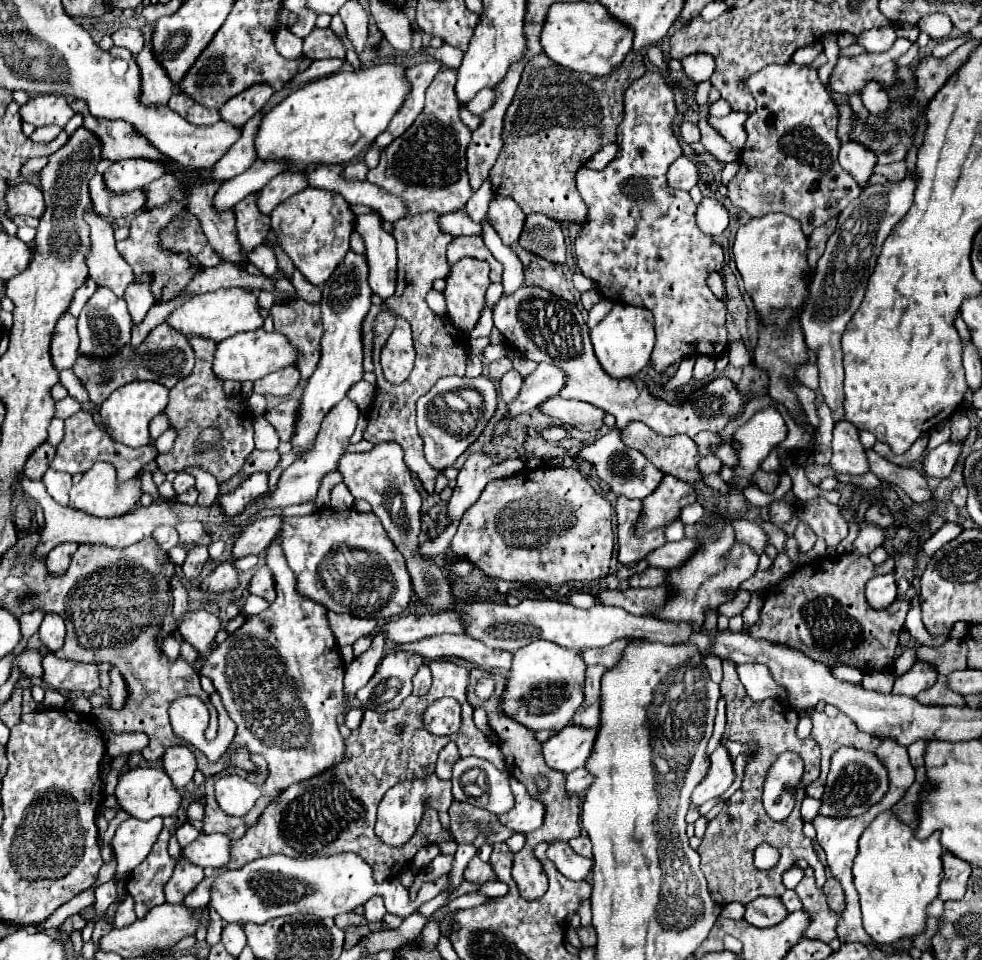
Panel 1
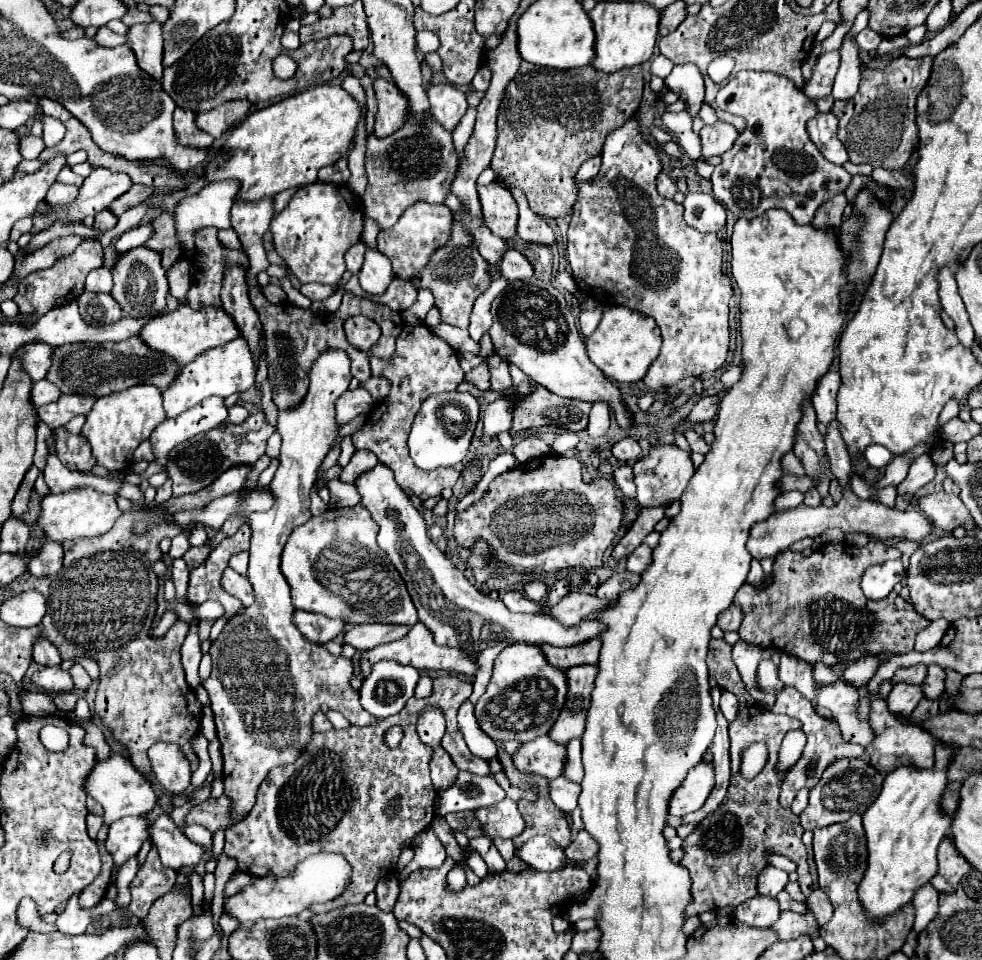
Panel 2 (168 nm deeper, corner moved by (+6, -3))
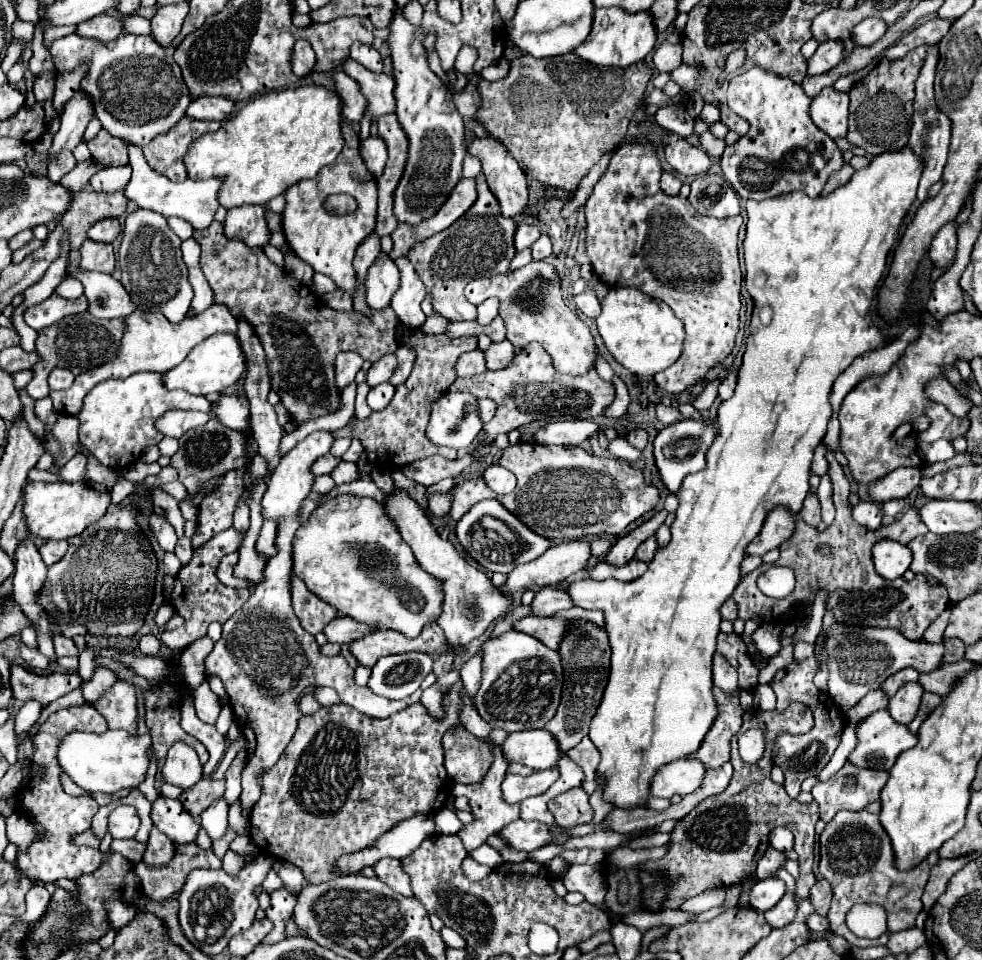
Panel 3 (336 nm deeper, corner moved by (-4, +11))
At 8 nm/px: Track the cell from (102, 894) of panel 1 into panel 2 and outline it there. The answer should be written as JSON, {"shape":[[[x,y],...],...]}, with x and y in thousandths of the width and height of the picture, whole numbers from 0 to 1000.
{"shape":[[[122,852],[110,863],[108,883],[116,894],[118,902],[124,902],[130,894],[138,892],[145,877],[151,873],[151,858],[145,852]]]}

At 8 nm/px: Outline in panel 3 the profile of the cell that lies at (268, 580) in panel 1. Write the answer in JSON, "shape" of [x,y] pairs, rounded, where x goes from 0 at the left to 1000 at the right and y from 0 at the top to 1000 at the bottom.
{"shape":[[[232,577],[224,583],[224,590],[222,590],[222,596],[220,600],[224,602],[226,608],[230,610],[236,610],[236,613],[253,613],[257,615],[259,610],[255,608],[255,604],[246,604],[242,600],[238,600],[238,588],[242,585],[242,577]]]}

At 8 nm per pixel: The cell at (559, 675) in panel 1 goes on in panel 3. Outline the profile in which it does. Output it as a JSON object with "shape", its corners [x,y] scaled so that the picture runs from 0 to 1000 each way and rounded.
{"shape":[[[519,656],[493,671],[491,715],[485,723],[485,740],[501,758],[513,758],[515,763],[554,758],[556,752],[560,752],[564,748],[564,742],[568,740],[572,715],[574,715],[574,700],[568,679],[556,675],[550,667],[546,667],[540,660]]]}

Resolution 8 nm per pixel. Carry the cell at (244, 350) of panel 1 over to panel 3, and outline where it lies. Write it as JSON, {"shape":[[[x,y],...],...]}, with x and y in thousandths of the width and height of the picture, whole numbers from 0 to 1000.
{"shape":[[[218,348],[204,356],[185,379],[175,383],[173,388],[167,390],[167,402],[171,406],[189,406],[193,410],[216,410],[216,408],[226,408],[232,402],[240,400],[246,392],[251,390],[251,371],[244,363],[242,350],[240,348]]]}

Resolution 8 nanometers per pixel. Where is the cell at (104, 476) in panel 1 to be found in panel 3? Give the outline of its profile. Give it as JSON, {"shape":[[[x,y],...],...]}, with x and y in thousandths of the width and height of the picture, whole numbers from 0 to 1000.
{"shape":[[[31,502],[24,508],[24,538],[31,550],[31,556],[45,563],[63,563],[84,556],[92,546],[100,544],[112,527],[112,508],[96,502]]]}

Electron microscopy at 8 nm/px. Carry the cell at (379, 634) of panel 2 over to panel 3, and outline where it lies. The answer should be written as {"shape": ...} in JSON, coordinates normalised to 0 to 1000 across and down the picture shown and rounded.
{"shape":[[[344,642],[340,644],[330,660],[334,663],[334,669],[346,669],[346,671],[356,671],[365,667],[367,663],[375,663],[377,658],[383,658],[385,654],[377,654],[365,646],[356,646],[356,642]]]}

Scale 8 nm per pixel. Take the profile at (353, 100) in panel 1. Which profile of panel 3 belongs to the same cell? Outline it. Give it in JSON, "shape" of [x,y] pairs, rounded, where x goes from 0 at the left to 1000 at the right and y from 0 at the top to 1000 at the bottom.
{"shape":[[[316,88],[287,96],[275,96],[251,106],[232,127],[226,127],[222,138],[204,142],[193,152],[193,158],[189,160],[189,177],[191,185],[196,188],[226,183],[228,192],[224,196],[222,208],[230,219],[234,219],[248,213],[273,213],[293,194],[312,185],[320,185],[326,175],[340,169],[348,154],[348,102],[342,98],[340,92]]]}

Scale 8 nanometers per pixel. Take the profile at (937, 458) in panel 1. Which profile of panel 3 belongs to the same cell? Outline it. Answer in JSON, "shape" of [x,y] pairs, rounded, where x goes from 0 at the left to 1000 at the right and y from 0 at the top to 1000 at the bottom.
{"shape":[[[929,485],[929,488],[912,488],[900,498],[896,498],[888,508],[886,517],[892,523],[902,523],[906,519],[923,519],[929,510],[935,508],[939,500],[941,485]]]}

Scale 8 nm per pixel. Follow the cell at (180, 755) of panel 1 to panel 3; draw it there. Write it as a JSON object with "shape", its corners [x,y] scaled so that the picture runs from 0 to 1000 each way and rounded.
{"shape":[[[185,773],[177,775],[169,788],[165,808],[169,815],[177,819],[196,821],[206,810],[206,796],[198,779]]]}

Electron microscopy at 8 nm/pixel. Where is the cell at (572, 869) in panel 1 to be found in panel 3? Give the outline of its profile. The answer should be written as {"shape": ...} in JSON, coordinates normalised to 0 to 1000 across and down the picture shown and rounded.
{"shape":[[[525,854],[519,856],[509,871],[523,883],[523,885],[534,885],[534,888],[542,888],[548,885],[552,881],[558,881],[564,877],[564,867],[558,858],[552,856],[534,856],[534,854]]]}

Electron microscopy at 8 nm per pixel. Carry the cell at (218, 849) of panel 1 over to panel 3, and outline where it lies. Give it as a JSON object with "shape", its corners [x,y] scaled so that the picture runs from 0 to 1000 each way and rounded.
{"shape":[[[161,829],[155,838],[155,856],[157,860],[167,867],[179,881],[200,877],[204,858],[196,854],[196,850],[185,842],[183,833],[173,833],[167,829]]]}

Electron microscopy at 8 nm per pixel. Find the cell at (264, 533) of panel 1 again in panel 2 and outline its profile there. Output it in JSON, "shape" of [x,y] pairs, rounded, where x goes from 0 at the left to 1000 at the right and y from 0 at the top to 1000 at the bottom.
{"shape":[[[248,546],[236,560],[228,560],[202,592],[193,594],[191,625],[198,629],[220,625],[228,631],[228,644],[236,644],[246,633],[246,629],[242,623],[236,623],[234,619],[228,619],[228,615],[224,615],[224,598],[232,590],[234,579],[253,571],[255,571],[255,548]]]}

